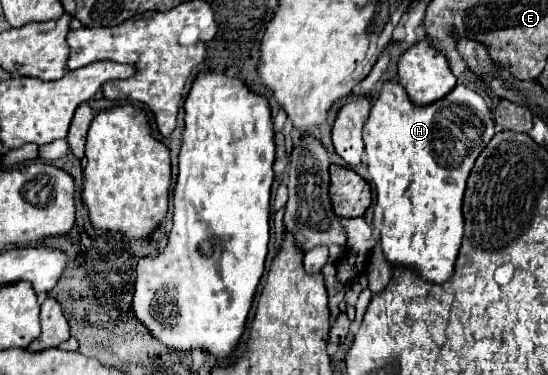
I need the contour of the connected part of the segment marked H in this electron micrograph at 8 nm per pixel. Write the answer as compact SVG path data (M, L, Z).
M397 81L383 83L365 123L363 141L369 175L377 191L373 225L381 231L381 247L387 261L415 269L431 283L443 283L451 277L463 237L461 203L465 181L477 155L485 149L493 135L495 121L485 99L461 83L457 83L455 89L443 99L433 101L433 105L415 105Z

